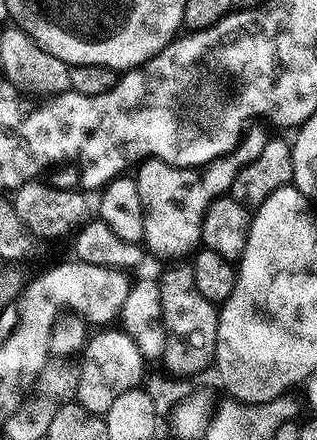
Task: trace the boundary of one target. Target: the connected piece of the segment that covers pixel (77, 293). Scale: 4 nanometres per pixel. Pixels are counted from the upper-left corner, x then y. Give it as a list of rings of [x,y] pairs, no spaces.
[[[77,261],[58,263],[43,273],[42,279],[29,280],[31,287],[42,295],[47,295],[54,303],[59,303],[62,309],[69,308],[73,314],[79,315],[90,325],[110,325],[119,318],[124,301],[128,298],[132,286],[127,272],[120,267],[105,267],[104,265],[88,265]]]

